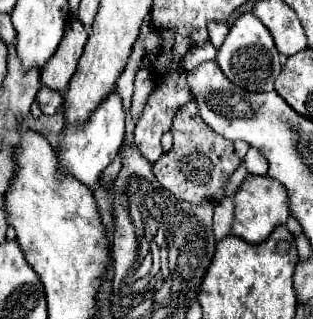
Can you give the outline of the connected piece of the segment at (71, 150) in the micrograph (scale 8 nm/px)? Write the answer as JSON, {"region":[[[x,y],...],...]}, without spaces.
{"region":[[[111,92],[111,96],[93,112],[93,116],[77,128],[67,126],[61,132],[59,138],[59,160],[63,164],[63,168],[73,174],[79,182],[83,182],[85,186],[95,186],[97,178],[101,176],[101,172],[113,162],[113,158],[117,156],[121,144],[123,144],[123,136],[125,136],[125,106],[123,100],[119,96],[119,92]]]}

